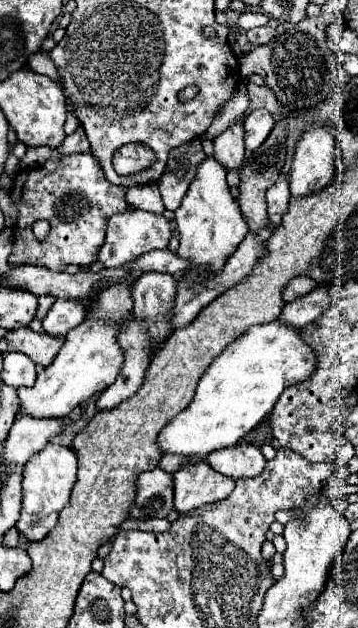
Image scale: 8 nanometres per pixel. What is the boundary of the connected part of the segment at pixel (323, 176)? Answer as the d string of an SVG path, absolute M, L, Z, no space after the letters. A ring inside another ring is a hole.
M316 126L302 134L290 172L290 194L310 196L320 192L336 174L336 144L328 128Z

